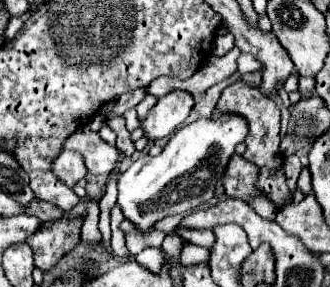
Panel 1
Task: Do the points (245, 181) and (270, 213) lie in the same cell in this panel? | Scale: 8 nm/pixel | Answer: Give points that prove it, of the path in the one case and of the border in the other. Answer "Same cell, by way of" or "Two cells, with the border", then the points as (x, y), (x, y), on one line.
Two cells, with the border (248, 202), (252, 199), (255, 199), (256, 197), (265, 197), (265, 199), (268, 199)

